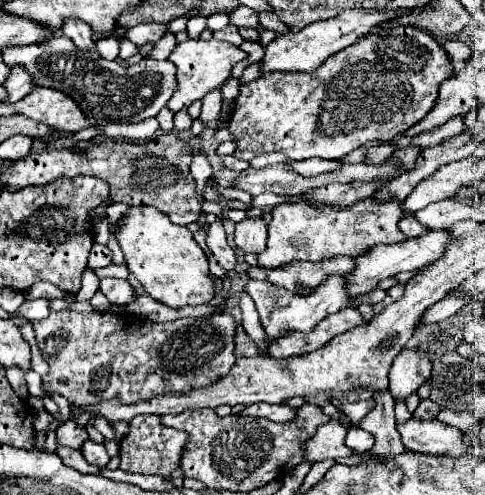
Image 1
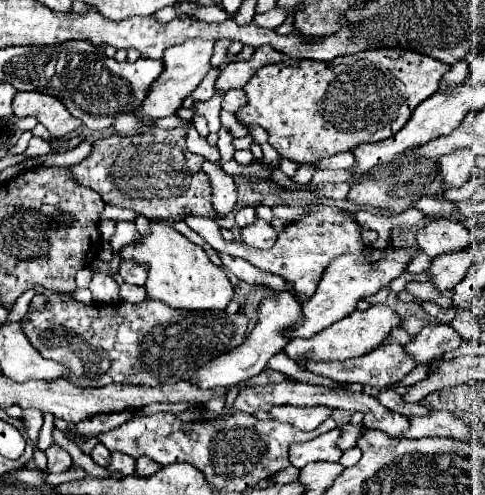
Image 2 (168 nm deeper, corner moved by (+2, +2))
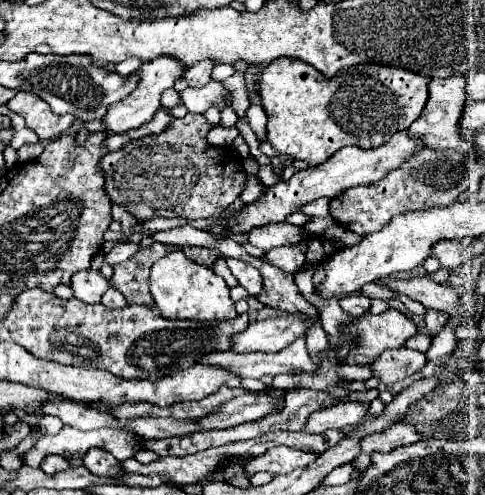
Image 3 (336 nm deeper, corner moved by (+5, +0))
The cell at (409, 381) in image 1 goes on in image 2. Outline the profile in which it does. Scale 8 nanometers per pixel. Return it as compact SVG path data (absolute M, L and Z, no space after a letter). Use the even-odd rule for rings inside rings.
M439 323L439 325L423 327L421 333L413 337L413 341L403 345L403 349L405 353L409 353L415 365L425 365L437 359L439 355L457 349L459 345L461 345L459 333L453 327Z

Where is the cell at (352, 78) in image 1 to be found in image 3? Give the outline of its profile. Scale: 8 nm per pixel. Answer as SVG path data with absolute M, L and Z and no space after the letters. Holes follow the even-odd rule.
M288 57L276 59L266 65L258 79L262 105L268 115L268 141L280 155L290 155L292 159L306 161L312 167L328 161L340 147L346 145L356 145L364 149L380 147L390 139L392 133L408 129L420 117L426 105L428 83L430 77L374 63L344 69L336 77L328 79L304 61Z

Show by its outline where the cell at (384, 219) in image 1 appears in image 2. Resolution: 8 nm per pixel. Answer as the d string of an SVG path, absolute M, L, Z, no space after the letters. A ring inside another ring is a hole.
M307 205L305 207L307 215L303 215L299 221L287 225L275 245L267 251L259 251L259 249L253 249L253 247L247 247L245 243L241 241L233 241L233 243L227 243L223 241L221 233L219 233L219 225L215 219L199 219L199 217L187 217L187 225L199 233L213 249L217 249L219 253L229 253L229 255L235 255L235 257L241 257L245 261L249 261L251 265L259 267L259 269L267 269L271 273L277 273L281 275L285 281L291 281L293 289L297 291L299 299L301 301L307 301L309 297L313 297L321 277L323 277L323 271L325 267L337 257L337 255L343 255L343 253L361 253L365 249L365 241L363 241L363 229L361 225L357 223L355 215L345 211L345 209L339 209L339 207L331 207L331 205Z

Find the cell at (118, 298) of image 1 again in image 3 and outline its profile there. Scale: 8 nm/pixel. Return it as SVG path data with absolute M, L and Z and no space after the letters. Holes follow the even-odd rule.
M88 269L88 271L78 271L76 275L72 275L70 287L76 299L84 303L100 303L102 295L108 291L110 285L100 271Z

